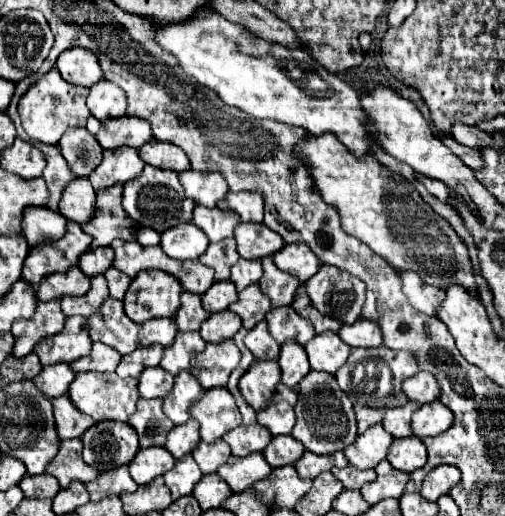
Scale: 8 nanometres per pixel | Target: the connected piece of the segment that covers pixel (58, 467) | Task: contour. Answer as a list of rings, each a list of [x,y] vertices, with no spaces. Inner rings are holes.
[[[64,439],[60,443],[58,455],[46,467],[46,473],[54,475],[62,487],[68,487],[70,481],[80,479],[82,483],[90,483],[98,477],[98,471],[84,463],[82,459],[82,441],[80,439]]]

